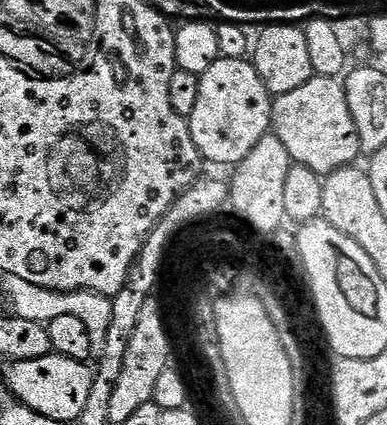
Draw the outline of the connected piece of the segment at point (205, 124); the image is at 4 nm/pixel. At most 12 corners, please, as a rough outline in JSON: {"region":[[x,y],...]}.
{"region":[[248,59],[201,75],[187,119],[206,161],[236,166],[270,135],[274,97]]}

